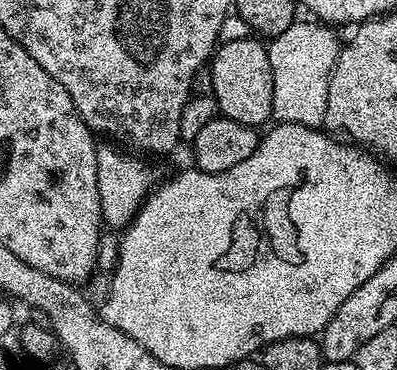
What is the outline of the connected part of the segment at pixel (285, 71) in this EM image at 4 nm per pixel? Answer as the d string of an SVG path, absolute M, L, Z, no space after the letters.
M297 21L266 44L269 65L273 69L272 116L280 123L323 127L325 105L329 101L329 77L339 56L341 39L322 21Z

